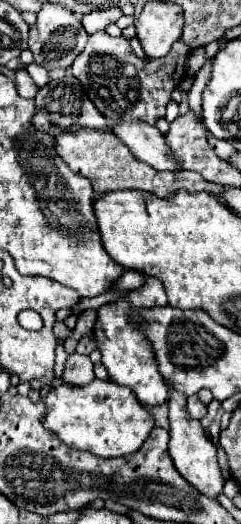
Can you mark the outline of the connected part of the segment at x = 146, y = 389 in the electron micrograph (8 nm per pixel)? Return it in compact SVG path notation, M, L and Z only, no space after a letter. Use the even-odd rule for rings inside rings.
M144 276L144 278L146 278L146 282L140 288L130 290L128 296L98 308L94 340L96 340L96 348L102 354L102 364L106 366L106 370L110 374L110 380L132 388L132 392L144 406L160 406L168 400L168 384L164 382L164 378L158 372L152 342L138 328L138 324L132 322L132 312L166 306L168 300L166 300L164 284L160 284L160 280L156 276Z

